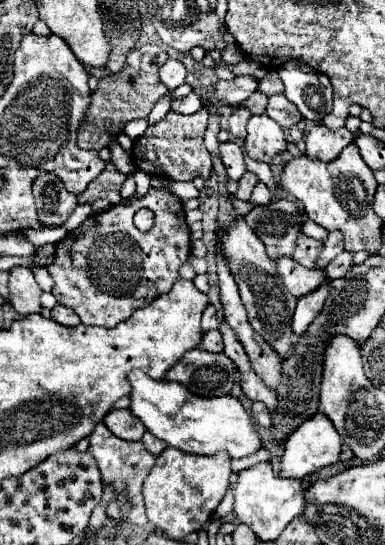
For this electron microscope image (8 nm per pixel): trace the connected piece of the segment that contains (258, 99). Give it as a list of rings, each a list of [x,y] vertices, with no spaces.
[[[256,90],[256,92],[246,100],[246,102],[234,104],[234,106],[232,106],[232,110],[248,108],[252,114],[264,114],[264,110],[266,110],[266,100],[268,100],[268,96],[266,96],[266,94],[262,94],[260,90]]]

